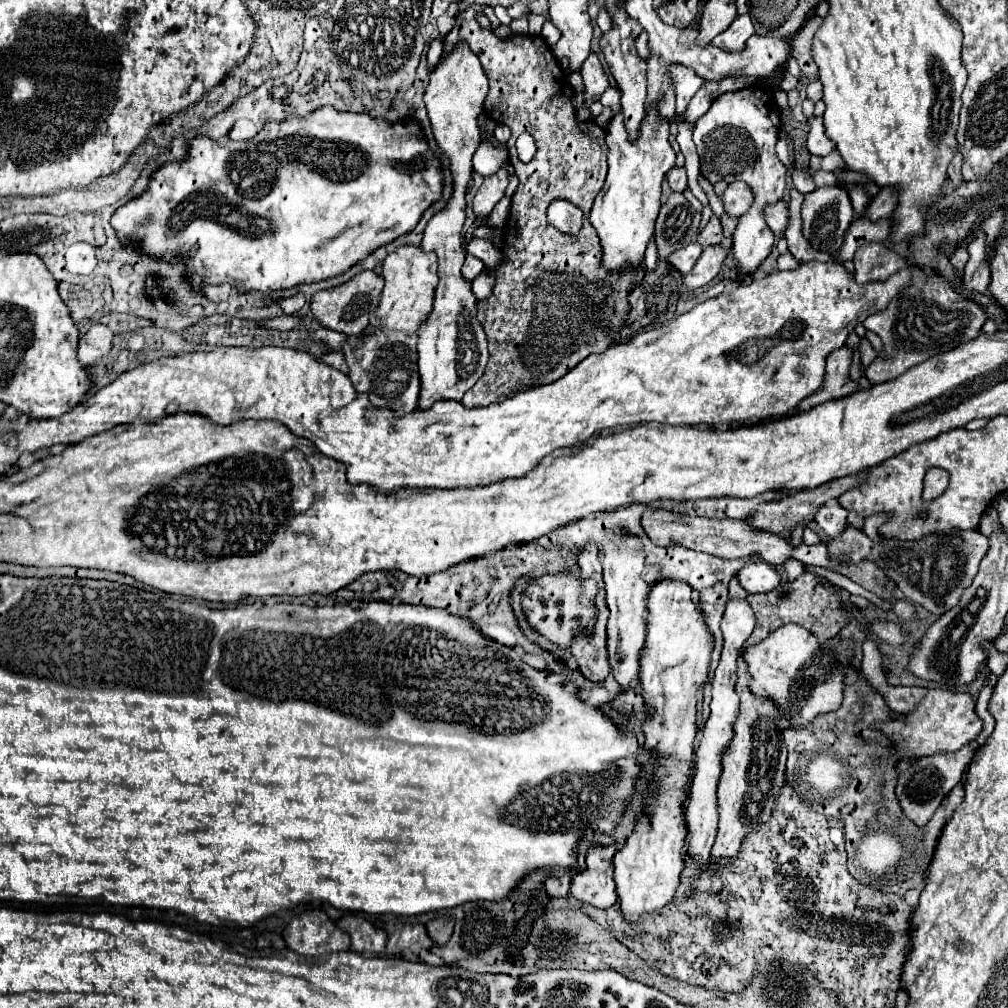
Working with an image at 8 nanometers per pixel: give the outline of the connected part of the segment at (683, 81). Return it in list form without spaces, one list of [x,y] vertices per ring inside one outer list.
[[[674,63],[668,69],[668,77],[670,77],[670,81],[674,85],[674,91],[676,91],[676,113],[682,115],[688,101],[706,83],[706,79],[702,79],[700,75],[696,75],[696,71],[692,71],[690,67],[684,67],[680,63]]]

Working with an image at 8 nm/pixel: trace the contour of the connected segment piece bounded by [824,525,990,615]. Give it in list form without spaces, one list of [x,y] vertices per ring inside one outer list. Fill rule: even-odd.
[[[846,525],[838,537],[828,539],[824,545],[828,547],[828,557],[832,561],[850,565],[862,561],[876,563],[886,571],[886,575],[896,583],[906,599],[920,603],[936,615],[942,615],[950,611],[950,607],[958,605],[962,591],[970,587],[982,557],[990,549],[990,539],[978,529],[954,529],[952,533],[930,533],[916,541],[898,541],[884,535],[880,535],[880,541],[872,541],[862,529]]]

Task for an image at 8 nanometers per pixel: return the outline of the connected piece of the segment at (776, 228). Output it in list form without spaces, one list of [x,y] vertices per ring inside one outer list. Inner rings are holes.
[[[778,201],[770,207],[766,207],[766,223],[774,233],[784,233],[788,223],[790,223],[790,213],[788,213],[788,203]]]

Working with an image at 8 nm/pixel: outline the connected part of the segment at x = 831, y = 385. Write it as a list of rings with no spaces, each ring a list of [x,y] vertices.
[[[842,345],[832,355],[828,355],[824,385],[820,387],[820,391],[810,395],[810,399],[804,399],[798,405],[798,411],[806,411],[806,409],[812,409],[814,405],[834,401],[834,399],[842,399],[846,395],[860,391],[860,385],[850,379],[852,359],[854,359],[854,349],[848,347],[848,345]]]

